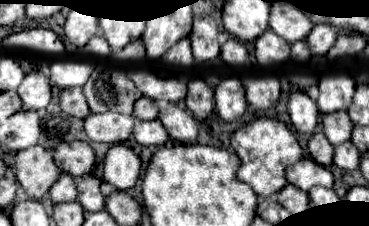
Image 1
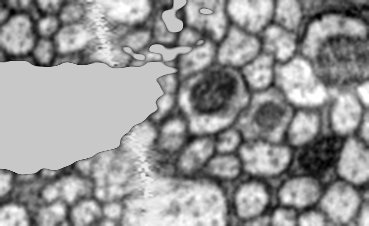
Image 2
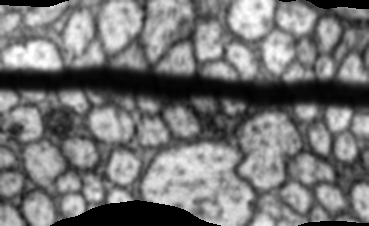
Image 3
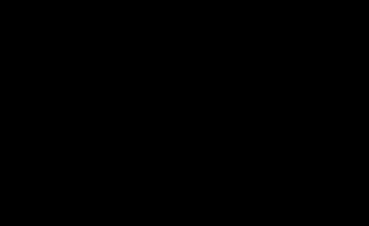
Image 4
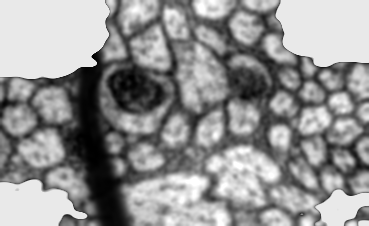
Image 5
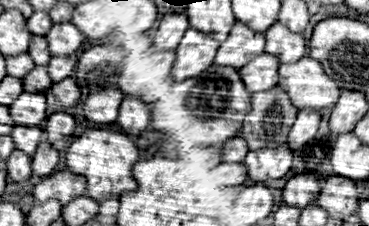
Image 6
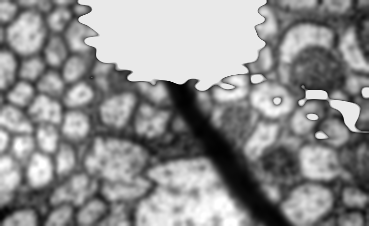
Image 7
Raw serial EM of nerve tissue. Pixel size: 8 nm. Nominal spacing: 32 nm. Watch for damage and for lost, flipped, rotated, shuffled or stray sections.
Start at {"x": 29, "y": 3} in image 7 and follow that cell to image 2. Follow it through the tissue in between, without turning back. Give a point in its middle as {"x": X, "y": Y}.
{"x": 20, "y": 2}

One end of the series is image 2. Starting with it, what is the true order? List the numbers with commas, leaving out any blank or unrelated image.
2, 6, 5, 1, 3, 7

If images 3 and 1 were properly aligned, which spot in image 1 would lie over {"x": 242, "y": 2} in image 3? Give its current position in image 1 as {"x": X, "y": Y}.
{"x": 238, "y": 2}

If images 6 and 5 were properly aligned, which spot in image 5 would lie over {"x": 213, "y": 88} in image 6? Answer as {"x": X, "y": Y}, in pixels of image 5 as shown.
{"x": 123, "y": 83}

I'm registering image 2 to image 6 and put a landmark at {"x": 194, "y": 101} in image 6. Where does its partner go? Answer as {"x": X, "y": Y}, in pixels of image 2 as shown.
{"x": 197, "y": 96}

